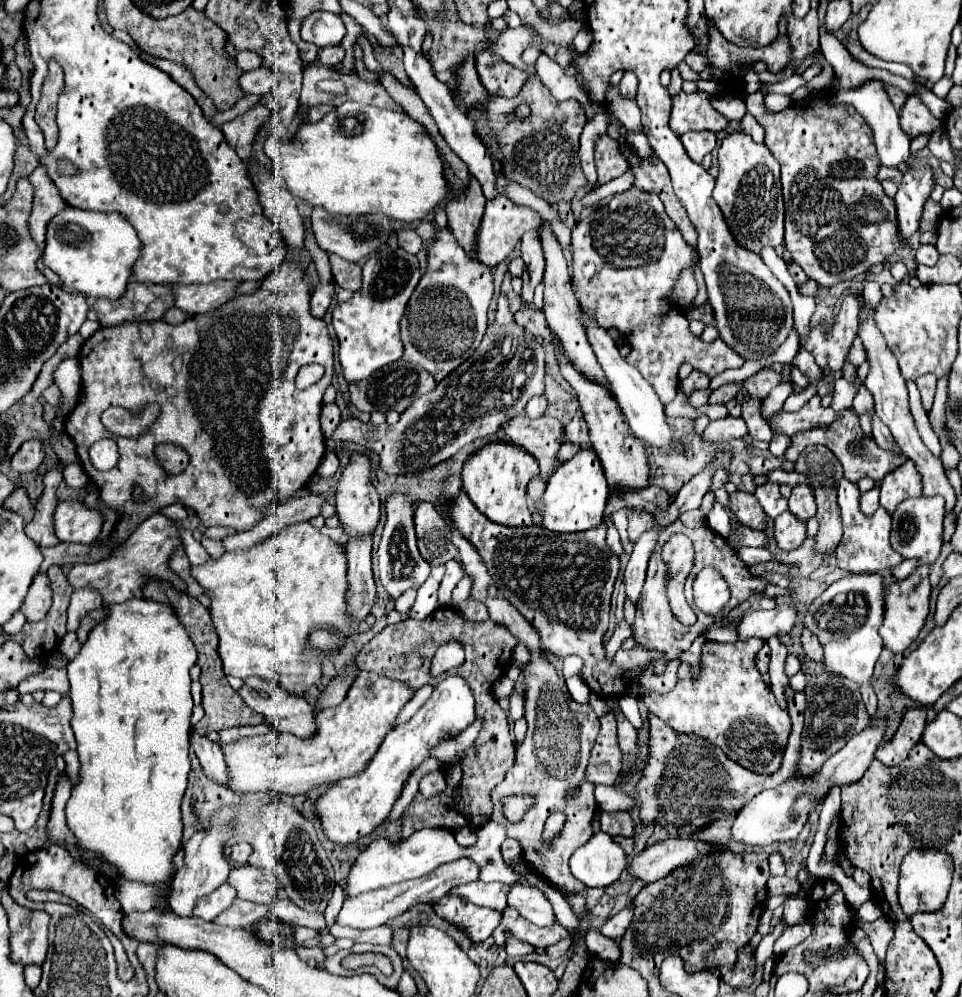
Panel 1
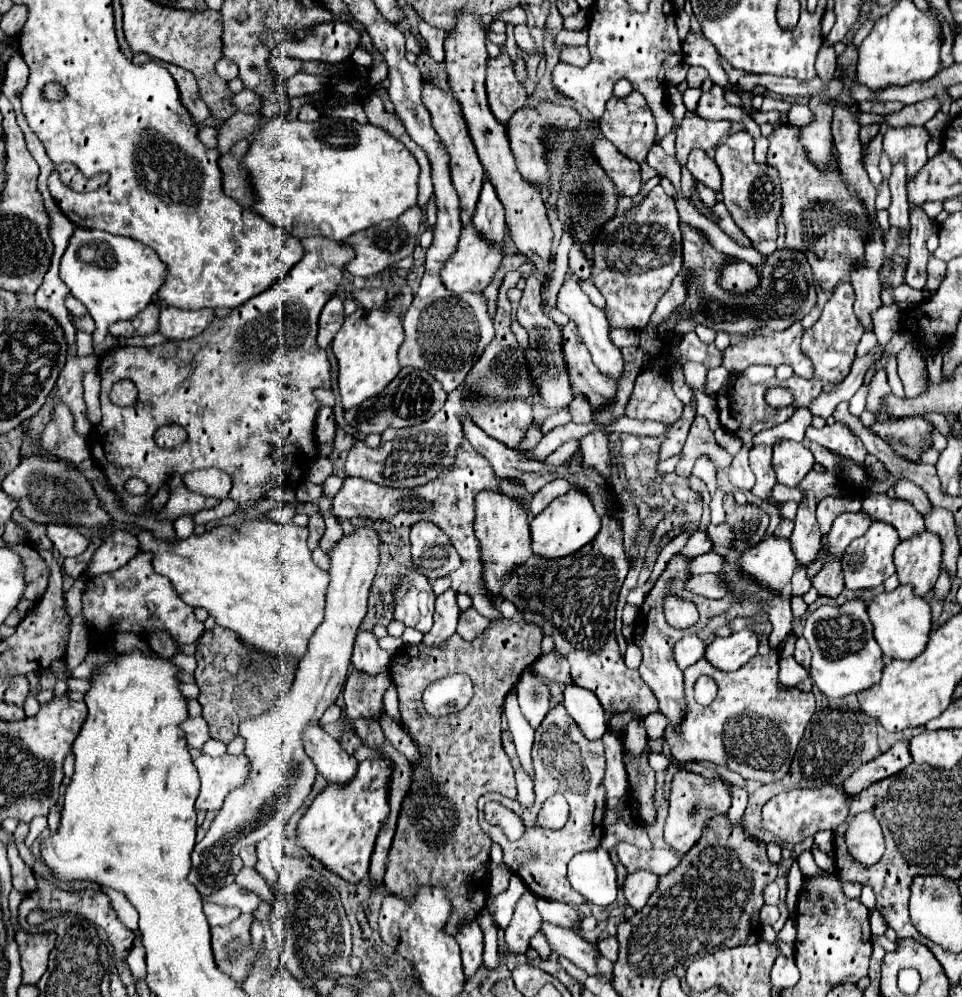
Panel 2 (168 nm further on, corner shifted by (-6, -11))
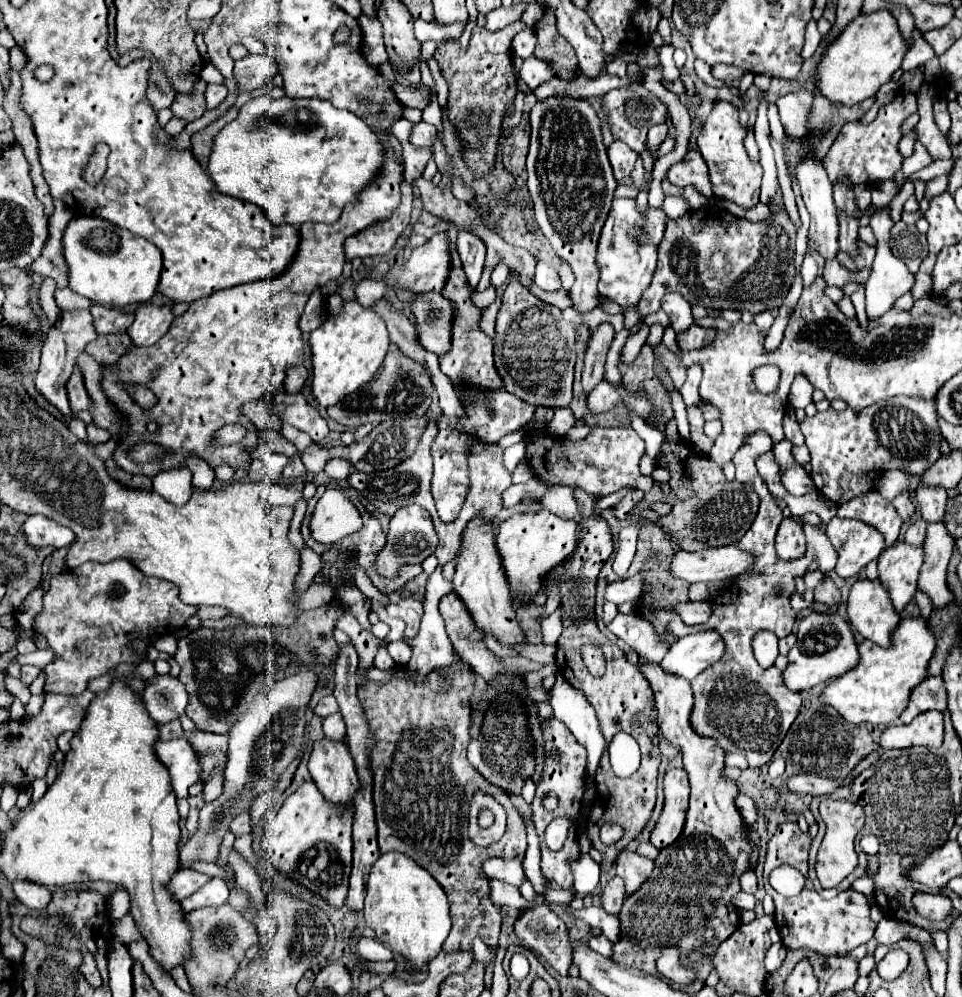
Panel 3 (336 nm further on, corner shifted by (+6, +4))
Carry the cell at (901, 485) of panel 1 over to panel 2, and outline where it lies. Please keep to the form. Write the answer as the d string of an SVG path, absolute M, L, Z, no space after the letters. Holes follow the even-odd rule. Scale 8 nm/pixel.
M867 494L863 498L863 512L875 522L891 524L901 540L907 540L925 530L925 520L905 500L893 500L887 494Z

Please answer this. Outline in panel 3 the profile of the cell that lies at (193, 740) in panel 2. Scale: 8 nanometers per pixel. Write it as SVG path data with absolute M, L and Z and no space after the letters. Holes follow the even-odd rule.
M155 675L143 689L143 701L149 715L157 723L171 723L185 713L187 691L179 679L169 675Z

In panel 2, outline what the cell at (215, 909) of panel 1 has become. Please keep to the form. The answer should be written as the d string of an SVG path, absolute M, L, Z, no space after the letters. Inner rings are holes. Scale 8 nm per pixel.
M205 904L203 912L209 920L209 926L225 926L231 924L235 918L239 918L239 908L229 908L229 906L219 906L219 904Z

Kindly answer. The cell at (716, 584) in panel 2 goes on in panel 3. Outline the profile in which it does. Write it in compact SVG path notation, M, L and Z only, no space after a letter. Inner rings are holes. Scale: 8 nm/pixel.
M637 573L627 579L619 579L611 583L605 591L605 601L613 601L615 605L621 605L625 601L635 601L641 597L643 591L643 575Z

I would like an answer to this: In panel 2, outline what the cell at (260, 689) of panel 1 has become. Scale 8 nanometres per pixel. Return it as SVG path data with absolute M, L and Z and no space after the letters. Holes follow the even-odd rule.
M309 726L303 732L305 752L311 756L319 774L329 784L347 784L353 780L359 762L347 754L341 744L331 738L321 726Z

